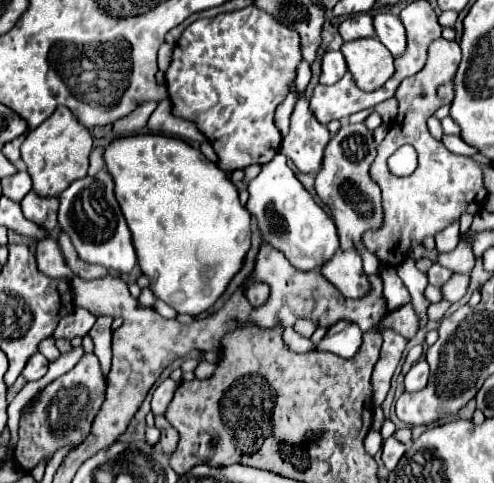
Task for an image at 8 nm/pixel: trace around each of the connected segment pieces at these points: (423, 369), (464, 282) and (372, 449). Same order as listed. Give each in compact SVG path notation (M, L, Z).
M420 358L412 368L410 372L406 374L404 378L404 384L406 384L406 390L408 392L416 392L416 390L422 390L428 382L428 362L424 358Z
M454 274L444 286L440 286L442 298L448 300L448 302L458 302L464 296L466 288L468 288L468 280L470 278L464 276L464 274Z
M368 432L366 440L364 440L366 452L368 452L370 456L374 456L374 454L380 450L380 446L382 446L382 436L380 436L380 432Z

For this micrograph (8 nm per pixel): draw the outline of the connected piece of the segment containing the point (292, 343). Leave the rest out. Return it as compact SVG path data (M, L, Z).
M286 328L286 330L284 330L282 340L284 340L284 344L286 344L286 348L288 348L290 352L310 352L310 350L314 350L314 344L310 342L310 338L300 336L300 334L294 332L292 328Z

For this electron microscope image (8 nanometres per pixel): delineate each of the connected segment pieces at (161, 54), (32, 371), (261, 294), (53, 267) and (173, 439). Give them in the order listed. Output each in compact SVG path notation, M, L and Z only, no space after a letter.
M162 44L158 50L158 68L164 72L170 64L170 56L172 56L172 46L170 44Z
M36 352L36 354L26 362L26 368L22 370L22 376L24 376L26 380L40 380L40 378L46 374L46 370L48 370L48 360L46 360L40 352Z
M254 282L246 288L246 298L254 306L262 306L270 298L270 286L264 282Z
M44 238L44 240L38 242L36 264L38 264L38 270L46 276L52 276L52 278L60 276L60 278L66 278L66 280L74 278L72 270L66 266L62 252L60 252L60 246L54 238Z
M156 416L156 428L160 430L160 450L164 454L172 454L176 450L178 444L178 432L168 424L168 420L164 416Z

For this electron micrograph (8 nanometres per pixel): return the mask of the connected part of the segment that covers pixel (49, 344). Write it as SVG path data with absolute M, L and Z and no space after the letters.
M52 336L46 338L46 340L42 340L42 344L40 344L40 352L42 352L48 360L56 360L56 358L60 356L58 348L54 346L54 338L52 338Z

